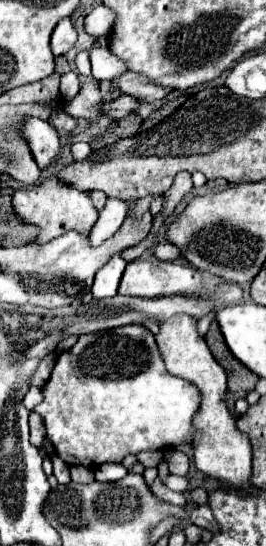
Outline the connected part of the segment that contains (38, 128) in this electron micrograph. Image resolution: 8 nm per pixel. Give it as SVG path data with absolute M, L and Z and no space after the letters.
M32 117L32 119L26 119L22 123L20 131L26 137L26 141L32 149L32 155L42 171L60 159L62 145L60 145L56 129L50 123Z

